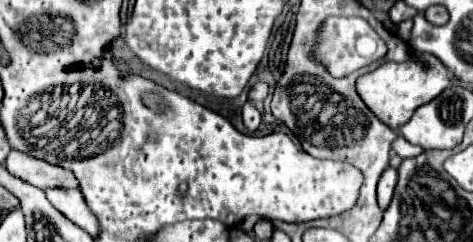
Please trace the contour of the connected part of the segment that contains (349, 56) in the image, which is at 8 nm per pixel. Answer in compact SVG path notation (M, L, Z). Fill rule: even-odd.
M329 18L321 30L321 34L331 34L333 38L329 38L329 44L319 42L319 60L325 62L323 66L327 66L327 70L341 78L347 76L379 58L383 58L387 54L387 46L385 42L379 38L379 34L363 20L363 18Z

